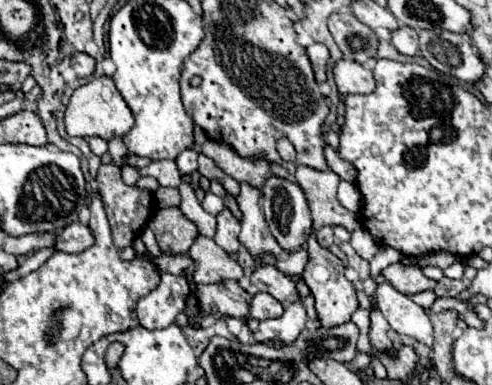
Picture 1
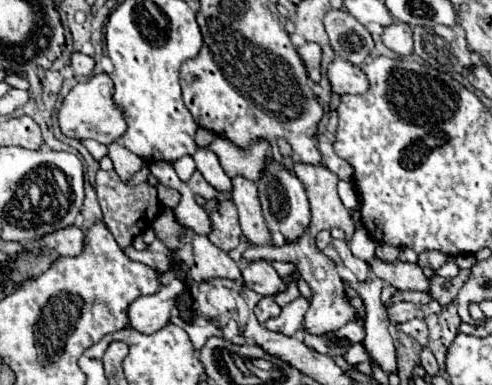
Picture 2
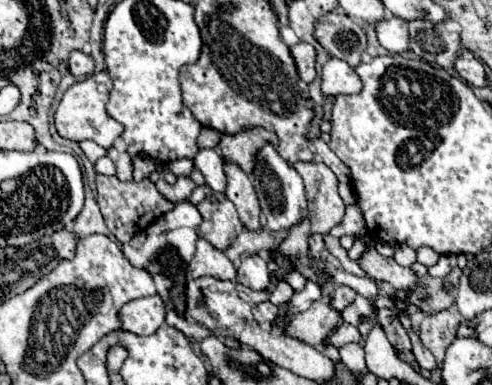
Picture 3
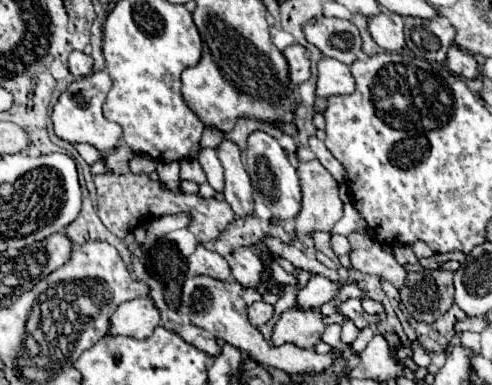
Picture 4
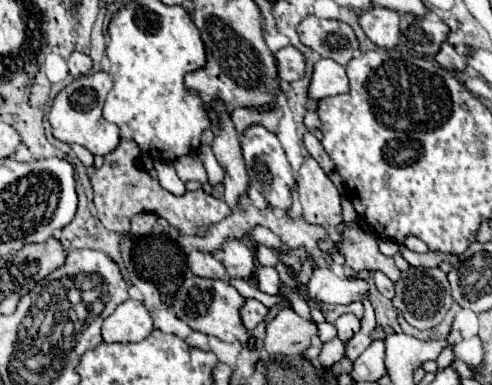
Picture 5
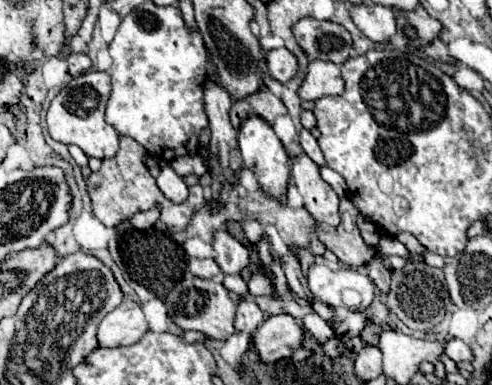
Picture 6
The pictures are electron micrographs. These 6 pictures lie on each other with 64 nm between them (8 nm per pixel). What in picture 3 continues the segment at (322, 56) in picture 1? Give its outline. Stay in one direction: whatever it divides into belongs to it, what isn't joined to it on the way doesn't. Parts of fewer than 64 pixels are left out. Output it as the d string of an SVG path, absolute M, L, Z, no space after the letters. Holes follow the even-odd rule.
M296 44L290 48L292 50L292 56L296 60L296 66L298 66L298 72L300 72L300 80L304 80L306 84L310 84L314 78L316 78L316 50L314 46L310 44Z

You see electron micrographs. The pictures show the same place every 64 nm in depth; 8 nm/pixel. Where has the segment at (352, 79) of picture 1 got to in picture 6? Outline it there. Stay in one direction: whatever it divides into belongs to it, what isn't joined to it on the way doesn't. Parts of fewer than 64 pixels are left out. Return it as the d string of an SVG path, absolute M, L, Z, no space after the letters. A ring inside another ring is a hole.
M314 60L308 66L308 74L304 84L300 86L302 100L318 100L322 96L338 96L344 92L344 78L340 66L334 62Z

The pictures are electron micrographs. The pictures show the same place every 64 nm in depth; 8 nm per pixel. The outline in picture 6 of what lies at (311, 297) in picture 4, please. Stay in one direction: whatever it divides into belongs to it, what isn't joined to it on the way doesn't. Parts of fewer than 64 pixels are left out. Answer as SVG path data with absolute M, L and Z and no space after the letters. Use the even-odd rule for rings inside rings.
M318 262L310 268L308 284L314 298L334 308L344 306L352 312L368 308L374 298L372 280L352 268L342 268L334 272L326 264Z

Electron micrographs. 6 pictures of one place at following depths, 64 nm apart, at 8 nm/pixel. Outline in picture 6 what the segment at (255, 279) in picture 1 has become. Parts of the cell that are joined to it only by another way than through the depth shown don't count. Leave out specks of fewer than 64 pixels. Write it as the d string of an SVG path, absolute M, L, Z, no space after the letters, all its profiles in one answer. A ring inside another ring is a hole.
M216 232L212 246L216 250L216 262L224 274L240 274L250 264L248 248L228 232Z

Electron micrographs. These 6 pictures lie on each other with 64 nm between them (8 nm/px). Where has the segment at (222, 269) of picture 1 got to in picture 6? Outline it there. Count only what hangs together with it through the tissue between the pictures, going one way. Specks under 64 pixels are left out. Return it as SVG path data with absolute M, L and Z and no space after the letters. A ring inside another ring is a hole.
M191 258L188 261L190 271L198 278L208 279L222 276L222 270L212 258Z

